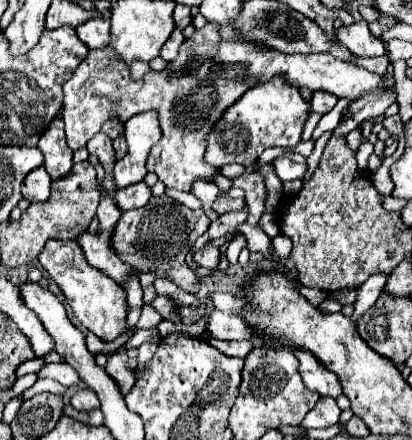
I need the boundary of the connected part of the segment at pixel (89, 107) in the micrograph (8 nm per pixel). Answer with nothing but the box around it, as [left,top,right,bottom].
[62,21,386,193]

